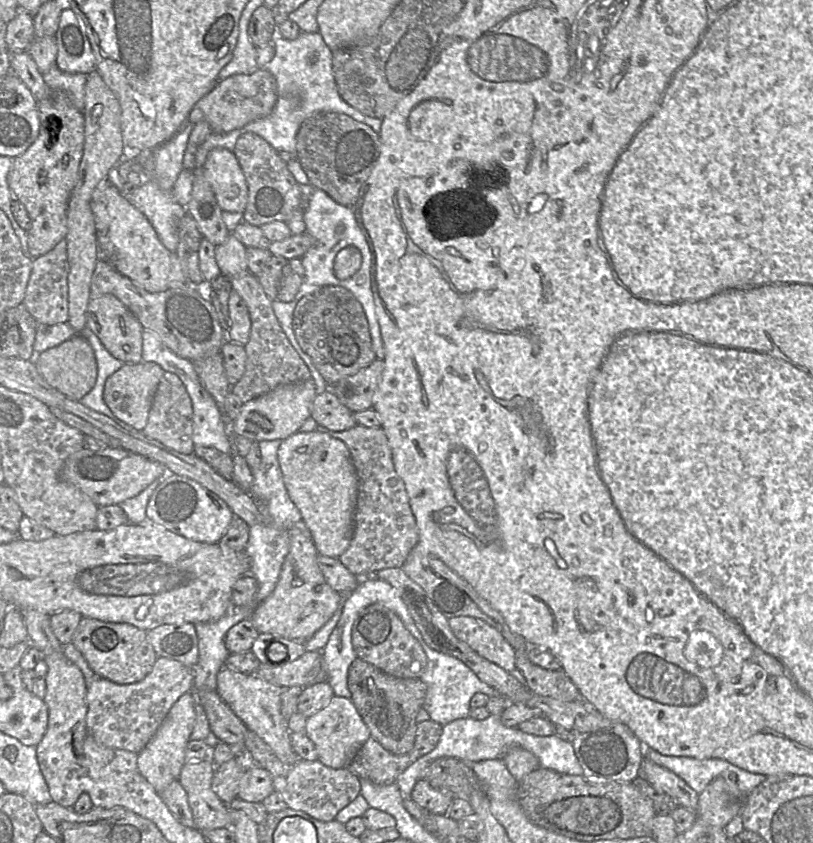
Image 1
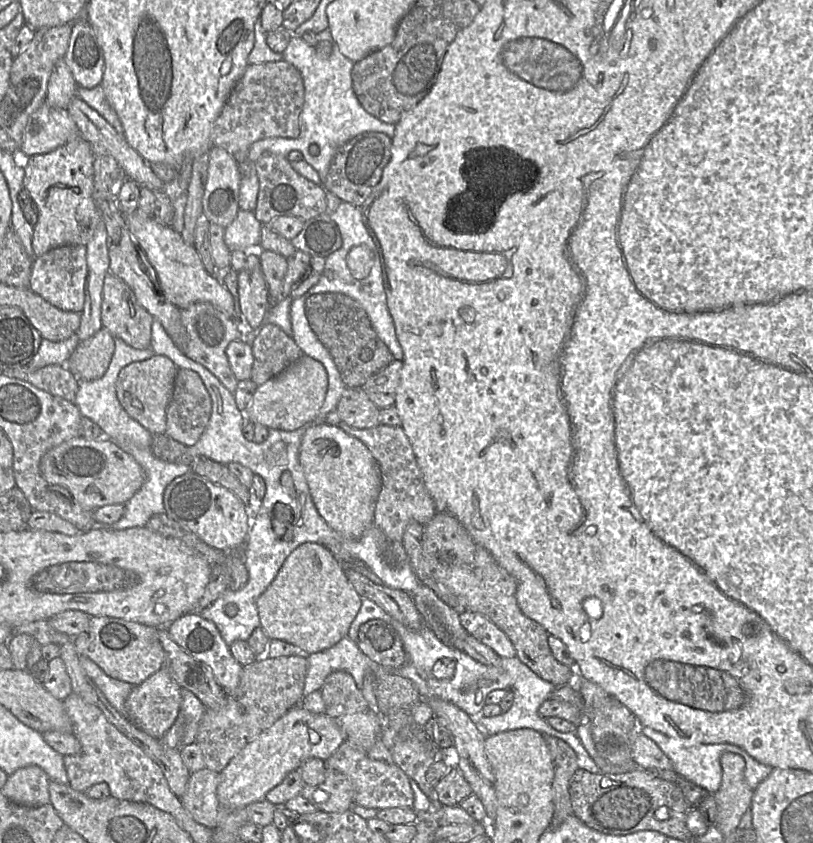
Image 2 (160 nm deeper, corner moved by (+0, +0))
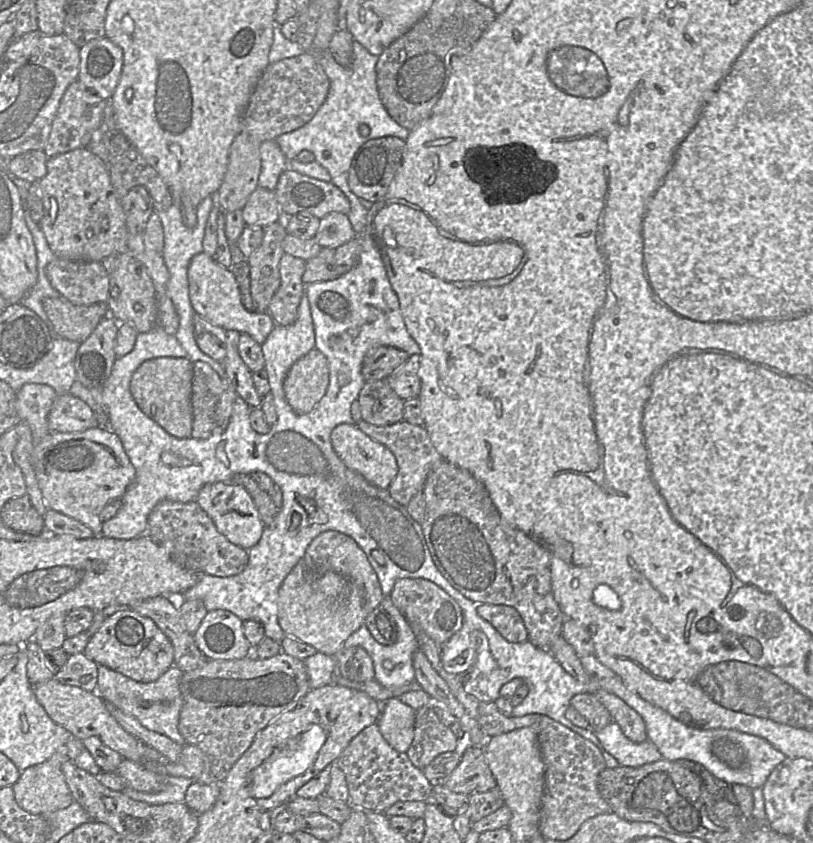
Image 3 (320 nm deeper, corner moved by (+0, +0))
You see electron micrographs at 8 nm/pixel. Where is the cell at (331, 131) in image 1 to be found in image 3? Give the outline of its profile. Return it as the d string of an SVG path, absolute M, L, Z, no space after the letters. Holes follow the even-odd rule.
M396 136L374 138L365 142L355 153L348 172L348 186L353 194L370 203L384 197L402 165L405 147L405 140Z

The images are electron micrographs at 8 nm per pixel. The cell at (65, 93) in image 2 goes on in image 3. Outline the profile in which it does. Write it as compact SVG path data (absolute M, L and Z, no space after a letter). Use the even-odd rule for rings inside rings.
M79 80L71 83L60 100L47 143L43 149L48 158L78 148L86 148L93 132L102 126L105 129L107 108L108 101L87 89Z

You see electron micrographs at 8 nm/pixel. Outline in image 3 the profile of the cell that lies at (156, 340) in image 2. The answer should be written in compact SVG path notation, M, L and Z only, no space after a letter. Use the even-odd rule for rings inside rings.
M207 197L196 207L197 225L187 227L182 220L182 213L179 207L173 202L169 208L164 211L157 212L163 227L164 246L162 257L169 273L169 280L166 286L166 293L173 302L176 312L179 316L179 328L175 337L186 351L186 357L192 362L202 361L208 364L221 378L227 375L222 364L213 358L204 354L198 347L193 331L193 318L195 312L189 299L189 283L188 283L188 267L192 258L203 252L203 238L205 234L205 226L213 207L213 197Z

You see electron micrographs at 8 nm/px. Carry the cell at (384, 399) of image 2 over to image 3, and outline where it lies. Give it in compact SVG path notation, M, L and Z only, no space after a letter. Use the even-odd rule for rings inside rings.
M412 354L403 365L386 378L390 387L405 401L418 398L420 394L419 367L420 355Z

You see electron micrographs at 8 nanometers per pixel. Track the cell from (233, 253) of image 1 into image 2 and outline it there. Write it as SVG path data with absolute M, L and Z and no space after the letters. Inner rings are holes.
M240 209L234 220L225 228L224 242L232 252L243 249L260 249L259 242L263 224L253 211Z

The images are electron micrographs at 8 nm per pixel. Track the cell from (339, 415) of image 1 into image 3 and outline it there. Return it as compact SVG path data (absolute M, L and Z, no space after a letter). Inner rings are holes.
M386 379L367 381L357 402L361 418L376 426L387 426L403 421L405 400L390 387Z

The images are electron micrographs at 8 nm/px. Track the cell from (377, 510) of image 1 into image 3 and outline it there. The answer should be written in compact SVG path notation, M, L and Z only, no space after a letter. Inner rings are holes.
M362 420L355 425L371 439L381 443L394 454L398 473L387 489L396 502L407 506L411 499L424 489L429 472L442 459L431 442L427 430L424 426L413 425L405 421L387 426L376 426Z

